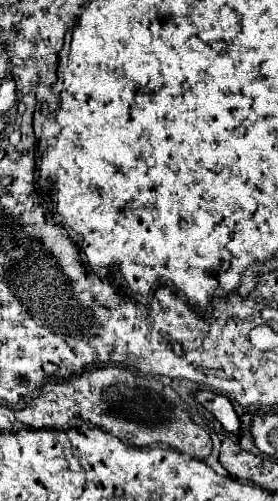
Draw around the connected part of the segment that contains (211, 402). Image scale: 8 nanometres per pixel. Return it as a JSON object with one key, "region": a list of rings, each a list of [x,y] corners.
{"region":[[[198,391],[196,393],[196,401],[202,403],[222,423],[222,427],[228,433],[240,435],[242,423],[240,423],[240,417],[236,415],[236,411],[234,411],[234,407],[232,407],[228,397],[220,395],[220,393],[214,393],[214,391]]]}

